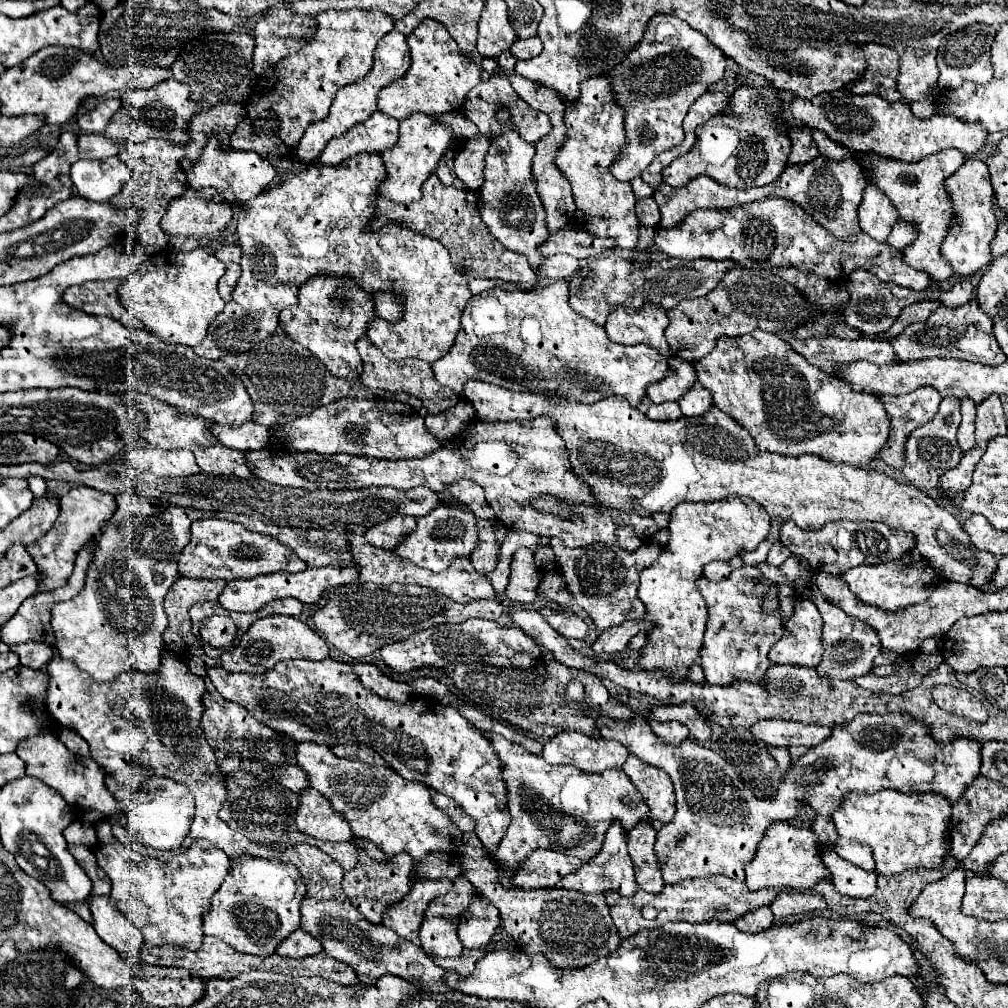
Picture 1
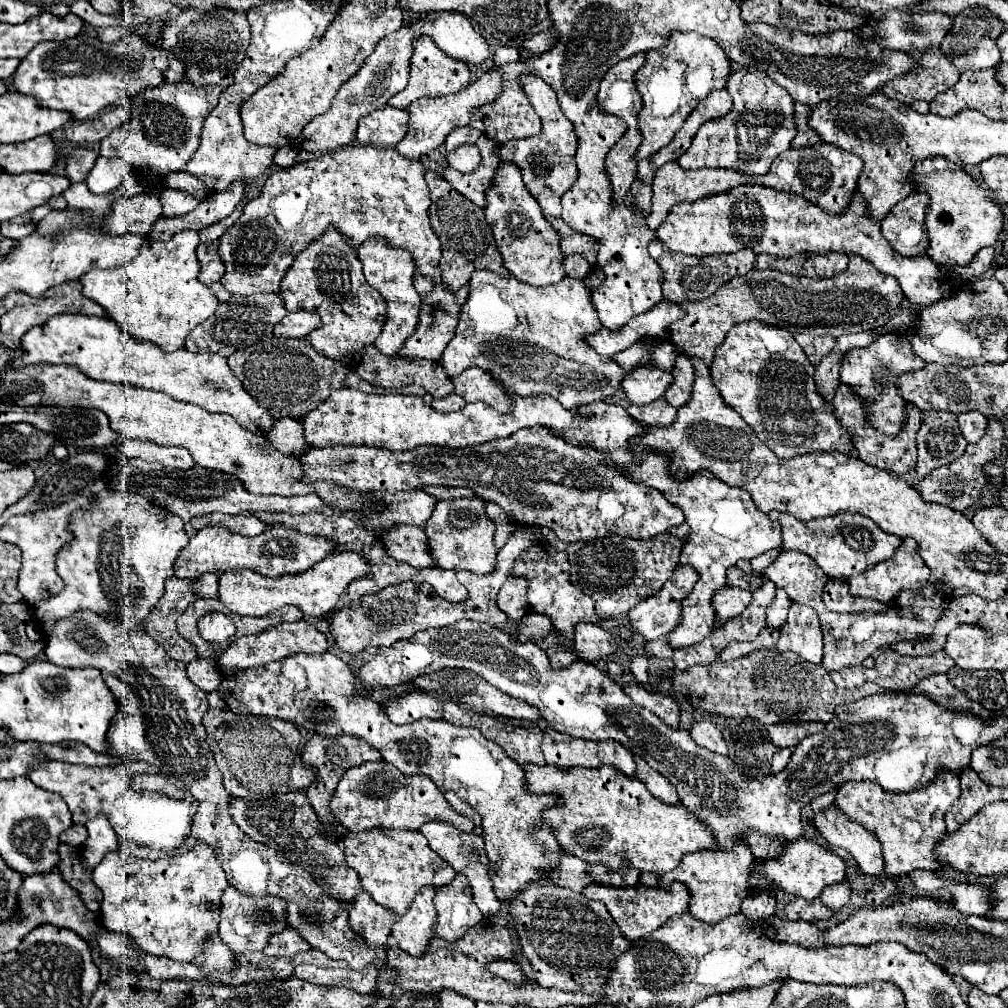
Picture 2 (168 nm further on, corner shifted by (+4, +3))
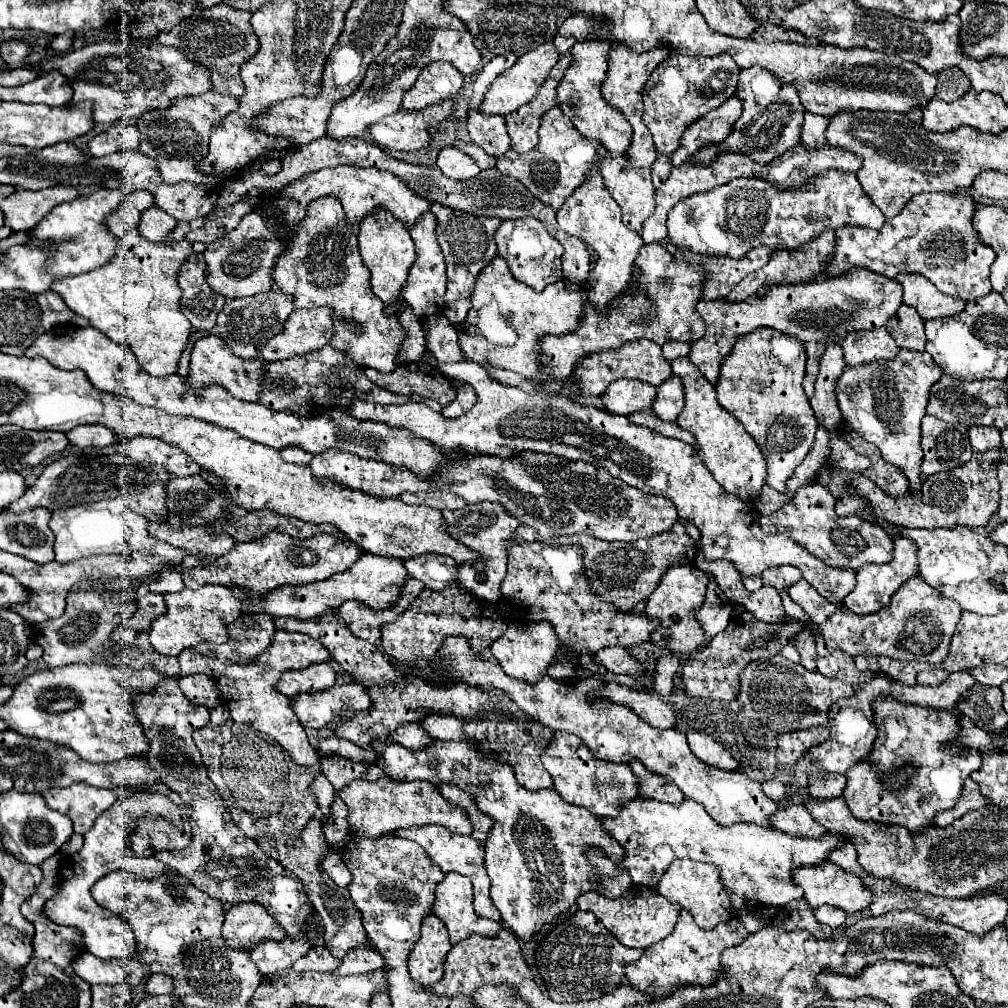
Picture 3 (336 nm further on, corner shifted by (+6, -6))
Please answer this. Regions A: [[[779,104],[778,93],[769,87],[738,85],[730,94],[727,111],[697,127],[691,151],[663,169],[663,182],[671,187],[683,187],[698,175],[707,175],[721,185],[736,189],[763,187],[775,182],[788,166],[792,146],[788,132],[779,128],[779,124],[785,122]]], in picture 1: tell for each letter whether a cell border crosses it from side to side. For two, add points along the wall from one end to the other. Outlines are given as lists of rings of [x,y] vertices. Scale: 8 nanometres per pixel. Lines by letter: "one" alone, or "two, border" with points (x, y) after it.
A: one

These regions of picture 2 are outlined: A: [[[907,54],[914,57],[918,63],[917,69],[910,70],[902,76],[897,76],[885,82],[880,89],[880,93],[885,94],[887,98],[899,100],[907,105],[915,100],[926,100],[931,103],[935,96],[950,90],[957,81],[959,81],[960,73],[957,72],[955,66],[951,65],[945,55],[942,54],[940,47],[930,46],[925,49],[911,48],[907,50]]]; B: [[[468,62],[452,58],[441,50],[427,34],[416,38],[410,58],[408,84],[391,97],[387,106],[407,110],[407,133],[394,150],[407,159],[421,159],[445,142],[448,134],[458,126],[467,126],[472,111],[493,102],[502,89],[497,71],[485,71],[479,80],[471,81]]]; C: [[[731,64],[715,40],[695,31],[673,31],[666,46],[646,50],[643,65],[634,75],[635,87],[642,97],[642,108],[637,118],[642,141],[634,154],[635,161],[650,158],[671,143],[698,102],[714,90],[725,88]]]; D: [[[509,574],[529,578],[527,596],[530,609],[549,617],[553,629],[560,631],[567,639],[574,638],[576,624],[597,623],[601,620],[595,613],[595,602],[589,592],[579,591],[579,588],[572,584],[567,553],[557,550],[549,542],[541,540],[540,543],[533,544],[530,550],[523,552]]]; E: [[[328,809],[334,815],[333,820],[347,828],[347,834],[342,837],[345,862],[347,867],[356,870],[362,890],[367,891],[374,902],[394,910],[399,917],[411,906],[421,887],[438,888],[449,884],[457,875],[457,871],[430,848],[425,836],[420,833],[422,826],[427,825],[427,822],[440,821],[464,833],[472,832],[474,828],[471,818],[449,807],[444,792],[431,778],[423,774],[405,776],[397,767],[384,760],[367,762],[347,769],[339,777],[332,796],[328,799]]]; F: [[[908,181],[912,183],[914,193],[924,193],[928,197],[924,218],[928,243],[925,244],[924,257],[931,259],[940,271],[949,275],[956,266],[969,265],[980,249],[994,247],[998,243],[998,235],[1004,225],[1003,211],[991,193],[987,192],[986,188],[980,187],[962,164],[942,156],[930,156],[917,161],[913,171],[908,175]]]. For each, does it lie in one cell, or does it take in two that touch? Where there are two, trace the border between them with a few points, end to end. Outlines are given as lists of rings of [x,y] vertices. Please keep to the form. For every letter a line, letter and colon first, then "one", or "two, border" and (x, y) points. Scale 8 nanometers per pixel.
A: one
B: two, border (472, 82), (452, 93), (415, 99), (406, 109)
C: one
D: one
E: two, border (348, 831), (362, 831), (371, 828), (395, 828), (409, 829), (419, 833)
F: one

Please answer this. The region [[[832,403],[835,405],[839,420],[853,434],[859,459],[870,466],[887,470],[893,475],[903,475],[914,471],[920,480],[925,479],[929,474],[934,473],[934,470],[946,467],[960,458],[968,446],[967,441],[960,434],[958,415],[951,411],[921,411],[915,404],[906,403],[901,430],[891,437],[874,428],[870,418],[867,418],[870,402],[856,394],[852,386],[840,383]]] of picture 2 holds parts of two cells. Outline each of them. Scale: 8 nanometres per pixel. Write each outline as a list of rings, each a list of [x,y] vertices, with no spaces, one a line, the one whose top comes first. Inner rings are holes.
[[[840,383],[835,391],[832,401],[835,405],[836,415],[844,423],[854,437],[856,453],[859,459],[867,462],[870,466],[877,466],[881,470],[887,470],[890,474],[903,475],[914,471],[917,463],[918,453],[916,450],[916,435],[921,427],[922,411],[915,404],[906,403],[904,406],[904,419],[901,430],[895,436],[889,436],[876,430],[870,422],[868,410],[870,402],[865,401],[853,390],[852,386]]]
[[[947,410],[922,411],[921,427],[916,435],[916,450],[918,453],[917,463],[914,468],[920,480],[925,479],[929,474],[939,467],[946,467],[951,462],[960,458],[965,452],[967,441],[960,434],[960,428],[957,423],[958,415]]]

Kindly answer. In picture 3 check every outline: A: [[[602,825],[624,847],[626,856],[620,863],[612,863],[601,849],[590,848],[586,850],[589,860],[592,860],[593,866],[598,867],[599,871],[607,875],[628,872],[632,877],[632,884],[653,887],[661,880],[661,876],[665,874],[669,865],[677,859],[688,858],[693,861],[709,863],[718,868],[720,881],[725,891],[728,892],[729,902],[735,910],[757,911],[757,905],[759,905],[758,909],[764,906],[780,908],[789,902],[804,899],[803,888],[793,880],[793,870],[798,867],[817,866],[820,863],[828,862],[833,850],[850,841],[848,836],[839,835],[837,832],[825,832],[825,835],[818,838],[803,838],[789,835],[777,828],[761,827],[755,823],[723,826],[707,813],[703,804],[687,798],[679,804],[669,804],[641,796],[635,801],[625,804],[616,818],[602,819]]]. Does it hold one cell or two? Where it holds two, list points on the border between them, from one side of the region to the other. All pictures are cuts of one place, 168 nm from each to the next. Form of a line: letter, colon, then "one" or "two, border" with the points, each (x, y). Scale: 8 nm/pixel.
A: one

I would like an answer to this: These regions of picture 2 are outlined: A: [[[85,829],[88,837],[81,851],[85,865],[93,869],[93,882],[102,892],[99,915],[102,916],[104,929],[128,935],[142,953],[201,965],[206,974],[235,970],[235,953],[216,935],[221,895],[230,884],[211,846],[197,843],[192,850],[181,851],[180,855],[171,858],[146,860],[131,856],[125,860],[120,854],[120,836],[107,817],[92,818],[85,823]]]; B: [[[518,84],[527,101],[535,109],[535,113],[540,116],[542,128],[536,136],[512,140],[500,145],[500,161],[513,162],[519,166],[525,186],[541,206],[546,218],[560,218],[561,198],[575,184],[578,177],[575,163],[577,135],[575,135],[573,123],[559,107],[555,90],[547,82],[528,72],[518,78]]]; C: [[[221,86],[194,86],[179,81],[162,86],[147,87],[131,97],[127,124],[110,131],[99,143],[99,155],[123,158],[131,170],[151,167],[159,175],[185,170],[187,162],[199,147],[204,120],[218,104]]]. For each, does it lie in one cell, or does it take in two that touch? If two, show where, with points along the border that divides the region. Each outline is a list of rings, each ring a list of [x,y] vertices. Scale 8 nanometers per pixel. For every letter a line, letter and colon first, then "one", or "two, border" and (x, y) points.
A: two, border (119, 851), (109, 851), (93, 869)
B: one
C: one

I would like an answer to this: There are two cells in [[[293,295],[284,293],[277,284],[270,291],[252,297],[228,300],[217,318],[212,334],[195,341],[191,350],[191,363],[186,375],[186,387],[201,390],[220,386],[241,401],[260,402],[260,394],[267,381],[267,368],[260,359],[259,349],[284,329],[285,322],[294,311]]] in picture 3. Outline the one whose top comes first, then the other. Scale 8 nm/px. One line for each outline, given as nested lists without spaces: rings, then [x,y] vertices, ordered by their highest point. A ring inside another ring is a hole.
[[[277,284],[270,291],[252,295],[252,297],[228,300],[224,310],[217,318],[212,334],[219,335],[229,344],[237,356],[242,359],[254,359],[259,356],[259,349],[284,329],[285,322],[294,311],[293,295],[284,293]]]
[[[210,334],[195,341],[190,358],[186,375],[186,387],[190,390],[220,386],[236,399],[249,403],[260,402],[260,394],[263,393],[267,381],[267,368],[264,360],[258,356],[254,359],[242,359],[229,348],[229,344],[221,336]]]

